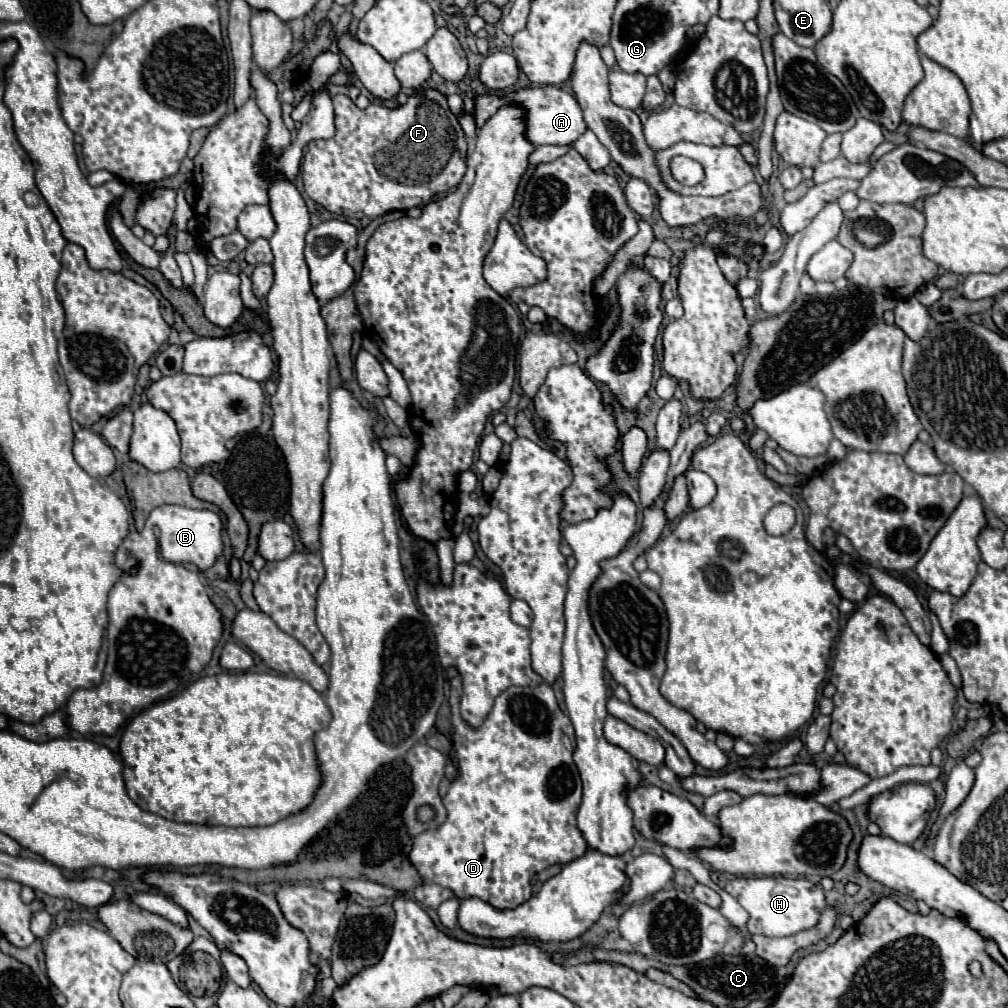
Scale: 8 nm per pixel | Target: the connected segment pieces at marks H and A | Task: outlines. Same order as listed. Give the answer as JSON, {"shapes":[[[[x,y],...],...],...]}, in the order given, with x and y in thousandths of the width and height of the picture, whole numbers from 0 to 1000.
{"shapes":[[[[730,870],[720,876],[718,880],[742,906],[742,924],[746,928],[760,928],[760,930],[782,930],[796,922],[802,922],[812,916],[815,902],[819,900],[817,882],[798,870],[782,872],[782,870]]],[[[538,84],[538,86],[514,86],[502,94],[492,94],[492,92],[480,92],[472,96],[470,102],[470,120],[472,126],[476,128],[496,106],[500,104],[512,104],[518,106],[520,112],[520,120],[522,120],[522,138],[528,144],[567,144],[579,130],[581,130],[581,122],[577,118],[577,108],[573,104],[573,100],[562,92],[556,86],[550,84]]]]}

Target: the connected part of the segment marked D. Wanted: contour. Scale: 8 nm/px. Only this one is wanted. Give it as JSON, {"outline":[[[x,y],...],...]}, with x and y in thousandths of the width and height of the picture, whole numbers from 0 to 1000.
{"outline":[[[450,672],[446,676],[446,693],[444,695],[446,695],[446,701],[448,701],[448,721],[450,721],[450,727],[452,727],[452,729],[448,729],[448,735],[450,735],[450,743],[452,743],[452,749],[454,749],[454,771],[448,775],[448,779],[446,779],[446,783],[440,791],[440,799],[444,803],[444,813],[435,822],[427,822],[427,824],[421,824],[421,826],[411,830],[406,852],[413,858],[413,862],[417,864],[417,868],[423,876],[433,876],[433,878],[444,880],[456,892],[474,890],[474,892],[486,896],[492,902],[510,902],[516,896],[520,896],[522,892],[526,892],[526,888],[528,888],[526,870],[528,868],[532,868],[534,864],[538,864],[542,860],[548,860],[548,858],[562,858],[563,854],[569,854],[583,844],[583,838],[581,838],[579,830],[575,828],[575,824],[571,820],[571,805],[575,801],[577,777],[575,777],[573,763],[567,755],[567,747],[558,737],[558,717],[563,717],[563,713],[556,705],[554,697],[550,699],[550,686],[544,678],[536,678],[534,682],[504,682],[502,686],[498,686],[492,691],[492,697],[490,697],[488,705],[484,707],[484,711],[480,713],[480,717],[474,723],[466,721],[456,711],[456,691],[458,691],[458,672]]]}

